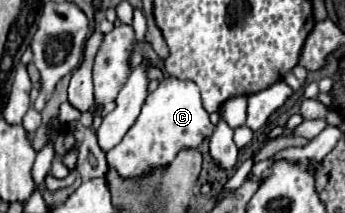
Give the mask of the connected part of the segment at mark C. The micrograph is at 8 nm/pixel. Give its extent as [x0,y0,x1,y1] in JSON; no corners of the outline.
[107,76,213,178]

